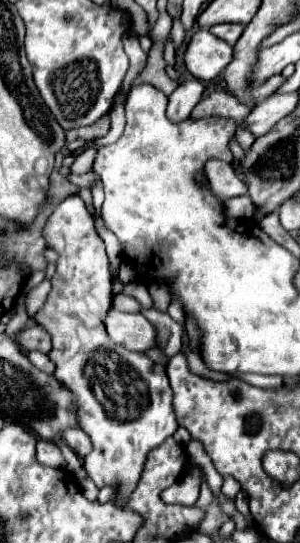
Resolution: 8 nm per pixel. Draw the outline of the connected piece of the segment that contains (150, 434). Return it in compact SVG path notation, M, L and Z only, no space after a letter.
M78 195L64 199L54 213L50 215L44 235L52 249L60 253L58 265L48 262L46 274L52 277L52 291L36 315L36 321L52 335L52 351L50 359L56 363L56 377L78 397L78 419L80 429L92 441L92 453L84 459L84 467L88 477L96 483L96 487L118 487L120 495L114 499L118 507L126 503L126 497L138 485L142 475L142 467L150 449L158 447L166 437L170 437L178 423L174 419L172 409L172 391L166 379L166 367L154 365L144 353L132 353L124 347L118 347L108 335L104 327L104 317L112 307L112 273L108 267L108 257L104 251L104 243L94 229L94 219L86 209L84 201Z

